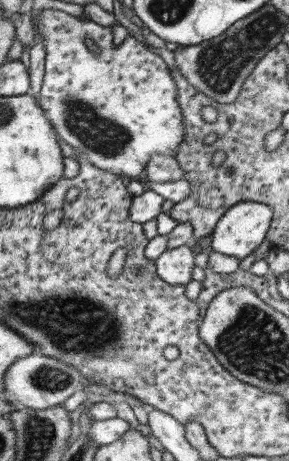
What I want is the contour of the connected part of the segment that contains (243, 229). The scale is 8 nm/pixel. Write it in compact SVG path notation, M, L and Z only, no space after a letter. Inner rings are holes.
M243 201L231 205L211 231L212 252L243 260L259 247L270 220L271 209L263 203Z

